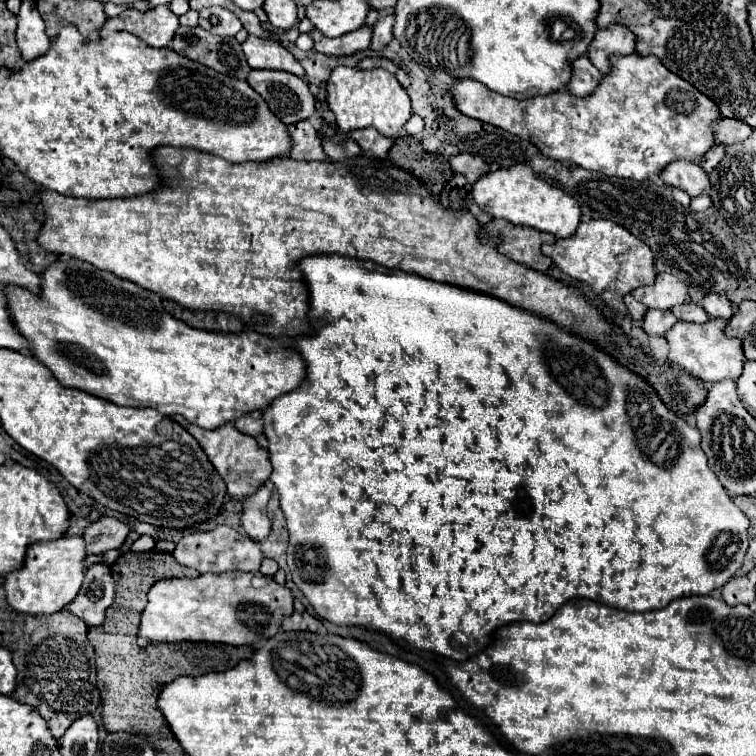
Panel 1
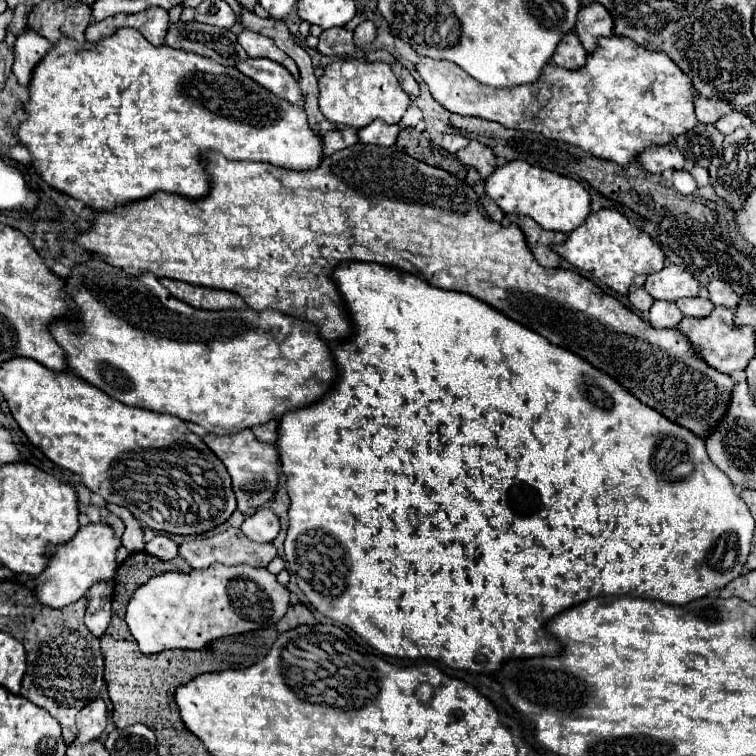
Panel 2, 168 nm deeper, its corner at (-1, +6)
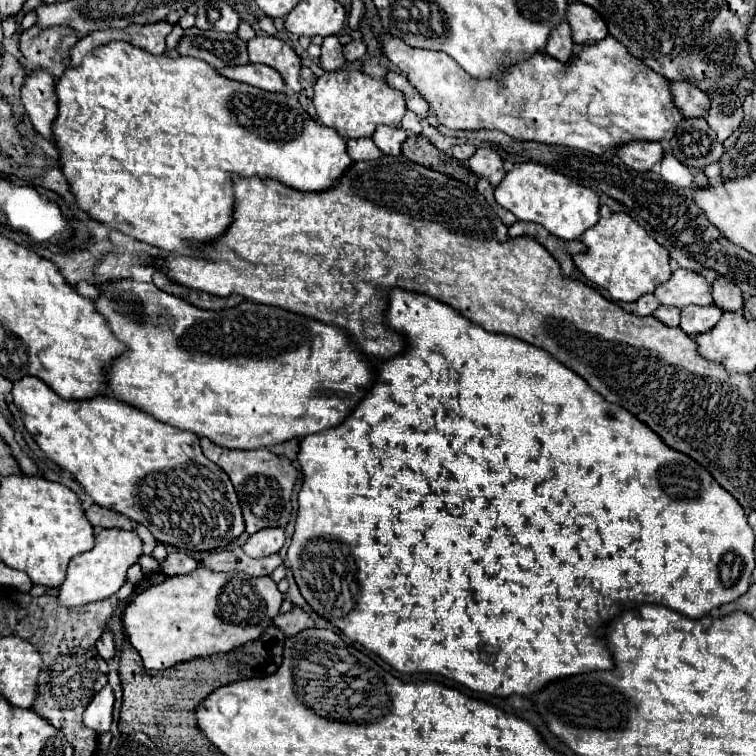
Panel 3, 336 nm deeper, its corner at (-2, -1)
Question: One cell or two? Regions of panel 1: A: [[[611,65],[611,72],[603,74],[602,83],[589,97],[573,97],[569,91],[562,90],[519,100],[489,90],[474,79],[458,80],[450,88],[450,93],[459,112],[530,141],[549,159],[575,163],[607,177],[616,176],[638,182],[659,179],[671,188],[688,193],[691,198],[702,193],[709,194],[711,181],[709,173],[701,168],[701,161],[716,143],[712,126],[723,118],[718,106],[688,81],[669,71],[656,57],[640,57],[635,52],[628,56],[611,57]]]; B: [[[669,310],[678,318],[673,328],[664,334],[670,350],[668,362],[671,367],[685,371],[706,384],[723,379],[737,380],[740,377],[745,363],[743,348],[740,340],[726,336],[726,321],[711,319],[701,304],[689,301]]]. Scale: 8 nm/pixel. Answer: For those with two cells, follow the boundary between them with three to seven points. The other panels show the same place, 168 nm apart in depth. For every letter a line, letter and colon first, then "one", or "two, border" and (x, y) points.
A: two, border (700, 164), (683, 159), (673, 160), (657, 176), (658, 178)
B: two, border (710, 319), (704, 322), (678, 320)

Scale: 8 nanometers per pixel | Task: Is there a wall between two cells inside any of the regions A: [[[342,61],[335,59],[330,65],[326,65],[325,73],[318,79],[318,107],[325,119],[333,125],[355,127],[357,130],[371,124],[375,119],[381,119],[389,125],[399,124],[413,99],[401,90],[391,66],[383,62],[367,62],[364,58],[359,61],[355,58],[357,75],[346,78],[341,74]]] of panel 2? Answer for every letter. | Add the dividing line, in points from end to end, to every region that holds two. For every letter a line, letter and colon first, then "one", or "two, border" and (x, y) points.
A: one

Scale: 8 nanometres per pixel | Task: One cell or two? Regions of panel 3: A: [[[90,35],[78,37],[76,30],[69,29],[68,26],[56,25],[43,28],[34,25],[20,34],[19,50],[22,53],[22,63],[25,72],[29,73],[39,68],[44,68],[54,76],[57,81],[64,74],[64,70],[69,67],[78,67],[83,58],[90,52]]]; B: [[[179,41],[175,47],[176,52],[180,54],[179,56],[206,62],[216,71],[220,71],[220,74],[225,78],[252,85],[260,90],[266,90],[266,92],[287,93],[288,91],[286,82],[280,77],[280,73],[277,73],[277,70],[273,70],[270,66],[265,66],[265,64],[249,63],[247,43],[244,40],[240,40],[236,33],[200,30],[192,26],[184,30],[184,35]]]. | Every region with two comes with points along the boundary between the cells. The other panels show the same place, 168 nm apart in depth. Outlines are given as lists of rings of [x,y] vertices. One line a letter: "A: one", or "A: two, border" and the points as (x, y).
A: two, border (79, 37), (69, 51), (71, 66)
B: two, border (249, 63), (226, 65), (218, 70)

